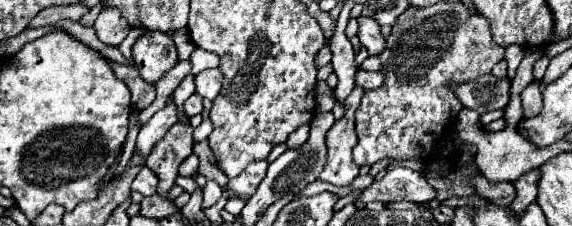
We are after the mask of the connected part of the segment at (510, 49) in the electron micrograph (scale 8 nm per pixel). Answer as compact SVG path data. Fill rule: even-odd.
M508 45L506 47L506 61L508 61L508 77L512 79L516 73L516 67L520 65L524 57L524 47L522 45Z

